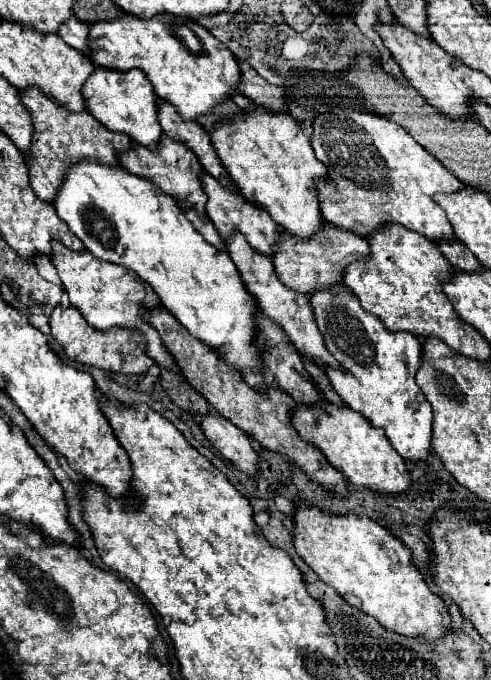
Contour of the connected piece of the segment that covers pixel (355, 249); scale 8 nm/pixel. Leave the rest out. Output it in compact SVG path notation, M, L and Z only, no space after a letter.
M327 225L321 233L317 233L307 241L295 239L289 233L281 231L277 251L273 253L273 265L279 281L285 283L289 289L297 293L307 293L307 291L315 293L315 291L335 289L337 285L343 285L343 271L347 269L347 265L365 257L369 257L367 239L355 233L349 233L345 229Z

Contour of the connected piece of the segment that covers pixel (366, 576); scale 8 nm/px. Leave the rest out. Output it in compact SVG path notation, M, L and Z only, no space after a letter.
M297 507L295 513L295 551L301 555L303 561L319 575L319 579L333 587L349 605L361 609L363 613L369 613L375 617L385 629L397 631L403 637L421 637L425 641L435 641L449 631L451 617L447 613L447 607L439 595L435 595L423 573L417 569L417 565L411 559L411 551L397 539L391 531L383 529L381 525L373 523L369 517L359 515L329 515L323 513L317 507Z

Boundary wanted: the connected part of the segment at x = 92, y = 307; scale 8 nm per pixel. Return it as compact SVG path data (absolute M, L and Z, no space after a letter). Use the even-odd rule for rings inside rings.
M59 241L51 243L53 247L53 265L65 285L65 291L71 299L71 307L79 309L85 321L97 331L109 331L113 327L121 329L139 329L141 313L159 307L159 297L145 281L141 281L131 269L121 265L101 261L85 251L71 251Z

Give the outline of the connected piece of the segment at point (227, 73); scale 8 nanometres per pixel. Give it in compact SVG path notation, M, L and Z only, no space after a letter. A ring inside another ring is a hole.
M125 15L117 21L93 23L89 31L89 45L91 61L95 65L117 71L129 71L133 67L145 71L155 87L157 97L175 105L177 113L185 121L195 121L197 117L207 115L219 103L231 99L231 93L237 91L241 79L241 69L235 55L219 39L215 39L211 31L197 25L195 21L173 15L169 15L169 21L165 17L143 21L139 17ZM177 27L187 27L193 31L199 47L189 49L187 41L177 33Z

